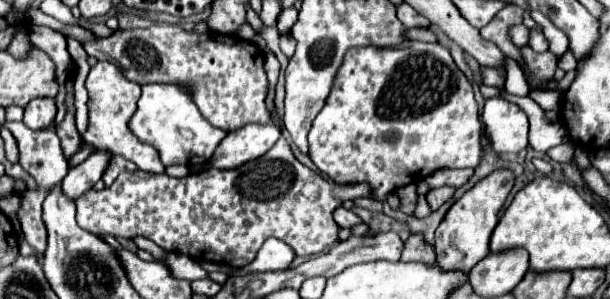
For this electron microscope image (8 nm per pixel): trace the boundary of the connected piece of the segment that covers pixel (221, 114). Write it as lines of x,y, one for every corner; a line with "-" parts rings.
161,23
147,29
117,29
111,37
83,43
83,49
99,61
115,63
129,81
139,85
175,83
191,87
187,91
201,115
223,131
235,131
249,123
265,125
271,121
265,105
269,81
263,69
261,49
241,37
225,33
197,35
177,25

